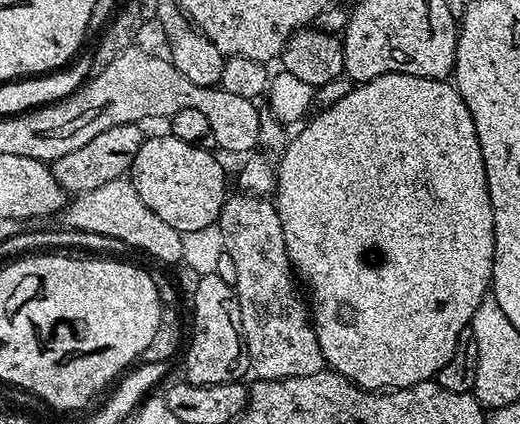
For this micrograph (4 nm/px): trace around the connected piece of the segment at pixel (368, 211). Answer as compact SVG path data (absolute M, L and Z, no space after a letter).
M388 73L387 75L370 79L366 83L351 86L351 88L347 95L340 96L327 111L320 112L298 136L294 135L289 140L285 151L280 155L276 163L276 196L278 195L276 206L278 208L278 216L280 217L280 225L284 229L284 245L290 258L290 265L294 268L297 278L301 280L304 287L304 282L306 282L306 287L310 290L308 307L312 312L314 332L320 341L320 349L322 350L325 366L331 371L339 371L345 379L351 379L356 386L363 387L365 391L389 393L399 387L411 387L417 383L433 380L437 376L438 371L444 369L444 365L448 365L448 357L452 357L460 333L469 328L472 321L472 313L476 313L476 305L480 305L480 301L492 287L494 278L494 210L492 209L490 194L488 193L488 181L486 180L486 170L484 169L484 153L480 153L480 141L476 137L476 125L472 121L472 113L468 113L468 105L464 105L464 101L453 82L441 79L412 77L404 73Z

